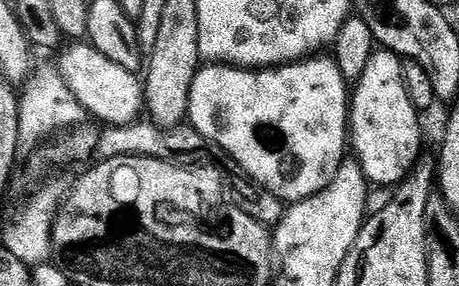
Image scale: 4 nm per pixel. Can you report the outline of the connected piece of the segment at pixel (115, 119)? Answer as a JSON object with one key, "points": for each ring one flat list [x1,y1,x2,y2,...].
{"points":[[80,41,72,47,74,48,61,57,58,70,85,112,101,119,108,127,127,127,128,124,137,122,146,107,141,76,130,69,122,69,122,65,110,61,110,57,98,53,98,49,87,42]]}

